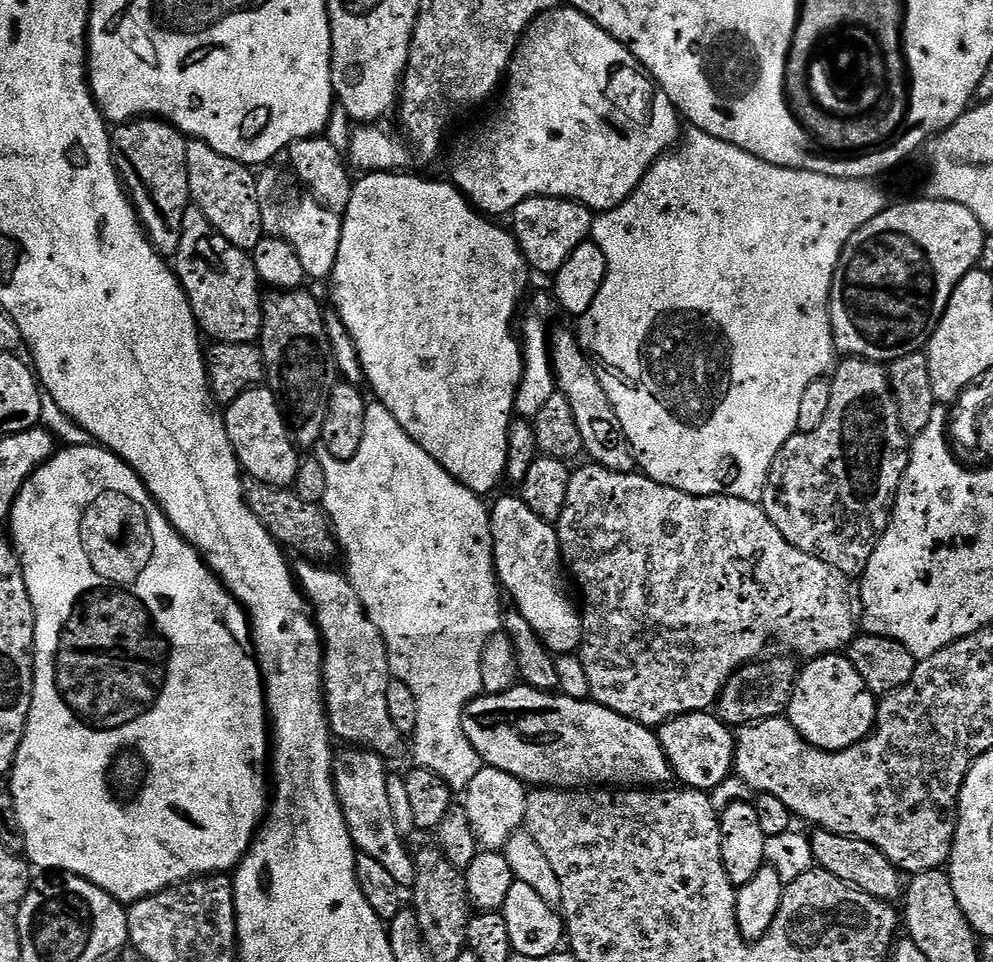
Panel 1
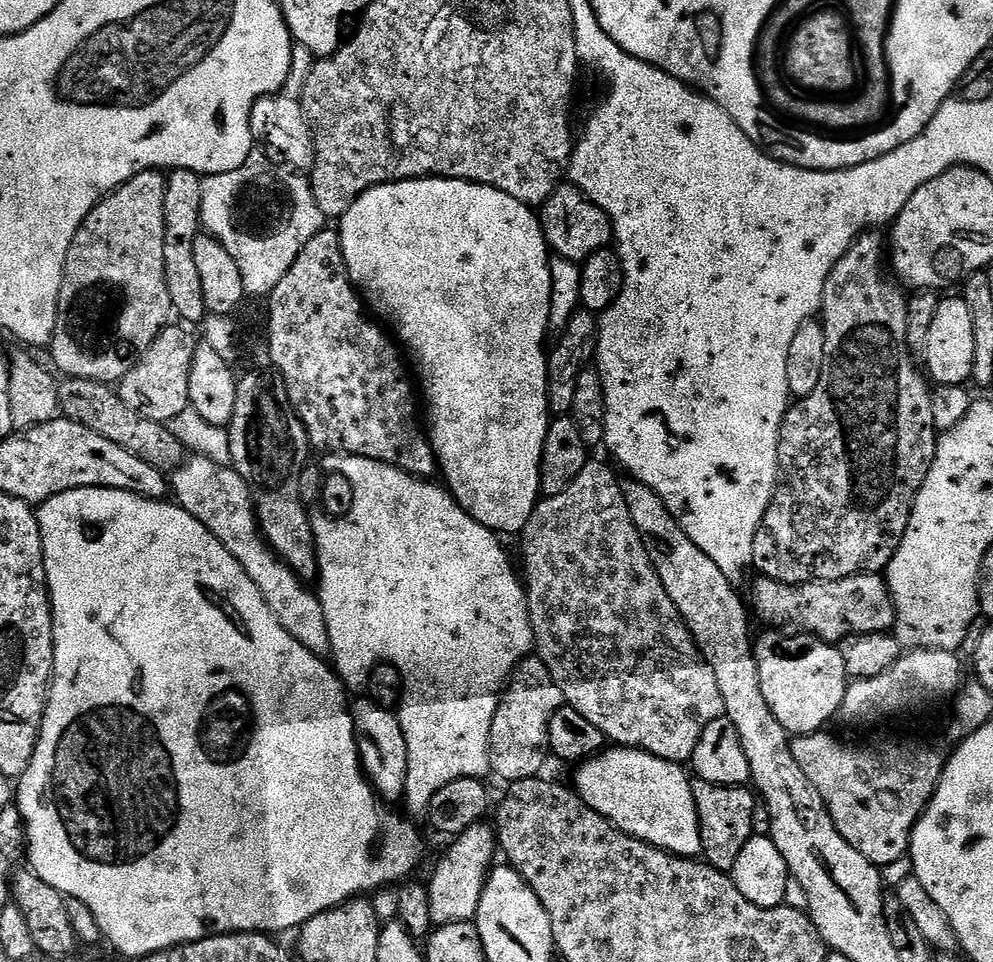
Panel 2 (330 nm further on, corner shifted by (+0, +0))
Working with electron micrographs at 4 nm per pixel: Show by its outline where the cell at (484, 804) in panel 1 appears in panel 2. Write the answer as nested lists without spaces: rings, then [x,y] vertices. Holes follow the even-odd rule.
[[[481,822],[470,826],[451,841],[448,856],[440,860],[440,865],[432,872],[432,881],[426,887],[430,898],[430,918],[433,925],[453,924],[463,920],[472,920],[478,908],[478,902],[493,867],[492,859],[498,856],[498,841],[495,831]]]

